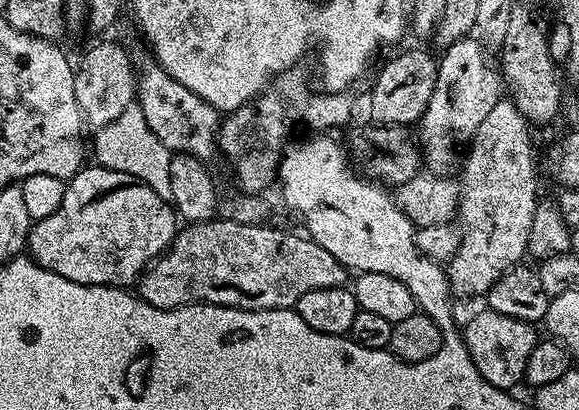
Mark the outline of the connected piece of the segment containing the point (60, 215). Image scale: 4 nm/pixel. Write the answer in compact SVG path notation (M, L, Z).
M90 164L66 182L60 208L56 208L52 216L31 225L28 254L36 264L56 272L56 276L64 276L64 280L85 286L130 288L154 259L166 253L179 229L180 219L174 213L173 205L163 195L148 188L148 184L136 180L136 176L128 176L128 172Z

